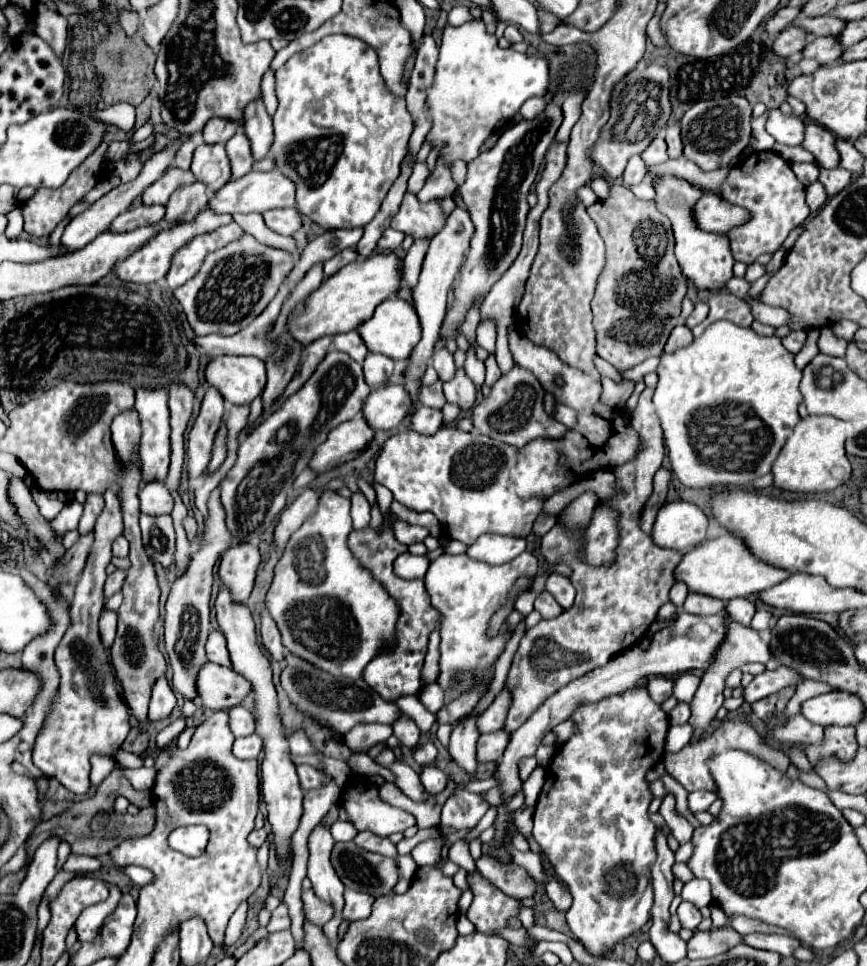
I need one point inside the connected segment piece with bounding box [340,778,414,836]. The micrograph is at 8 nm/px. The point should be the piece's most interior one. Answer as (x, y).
(367, 811)

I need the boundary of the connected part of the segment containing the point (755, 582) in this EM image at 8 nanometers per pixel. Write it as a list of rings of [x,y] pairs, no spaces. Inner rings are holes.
[[[724,534],[724,536],[712,538],[712,540],[704,540],[702,544],[686,550],[686,554],[682,556],[682,560],[678,564],[678,570],[674,570],[674,576],[678,582],[684,582],[690,592],[706,594],[710,598],[728,602],[732,598],[750,596],[760,590],[766,590],[774,584],[780,584],[784,578],[790,576],[790,572],[778,570],[770,564],[756,560],[736,536]]]

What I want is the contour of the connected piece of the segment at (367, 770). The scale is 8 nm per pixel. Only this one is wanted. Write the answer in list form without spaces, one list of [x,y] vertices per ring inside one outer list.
[[[366,753],[354,754],[346,760],[350,770],[358,774],[366,774],[366,776],[380,775],[386,781],[394,782],[394,775],[387,769],[377,764]]]

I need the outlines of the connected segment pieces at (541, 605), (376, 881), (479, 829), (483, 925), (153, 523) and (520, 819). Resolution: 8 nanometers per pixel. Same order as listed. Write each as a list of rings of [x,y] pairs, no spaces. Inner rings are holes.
[[[546,590],[536,598],[534,610],[542,614],[542,620],[552,620],[558,614],[562,614],[562,606],[558,606],[558,602],[554,600],[554,596],[550,596]]]
[[[336,842],[330,860],[342,884],[350,890],[384,896],[390,894],[398,882],[394,858],[366,852],[354,846],[354,842]]]
[[[490,806],[486,814],[481,818],[477,826],[465,836],[465,840],[470,843],[472,840],[481,835],[483,831],[493,825],[494,820],[496,820],[496,807]]]
[[[478,872],[468,874],[468,884],[474,894],[474,900],[466,916],[476,926],[478,932],[494,934],[498,928],[506,928],[506,920],[510,916],[518,914],[520,900],[502,894]]]
[[[140,516],[142,542],[152,562],[162,564],[164,568],[174,564],[174,526],[172,516]]]
[[[520,808],[516,814],[514,814],[514,824],[518,826],[518,830],[524,834],[524,836],[530,836],[532,834],[532,808]]]

